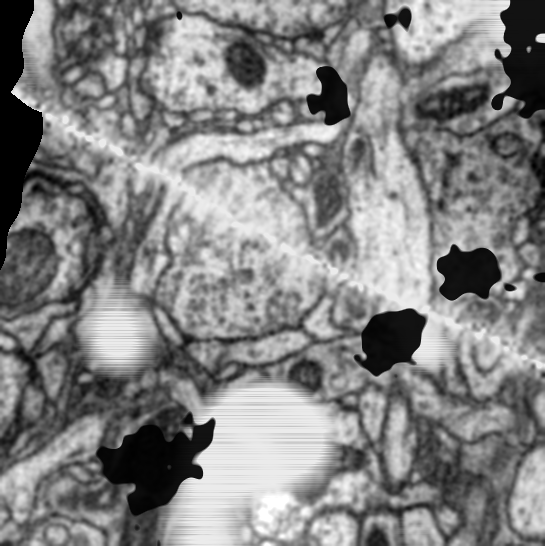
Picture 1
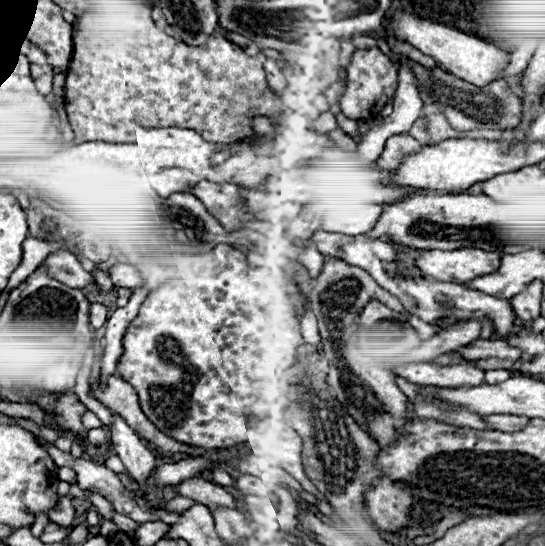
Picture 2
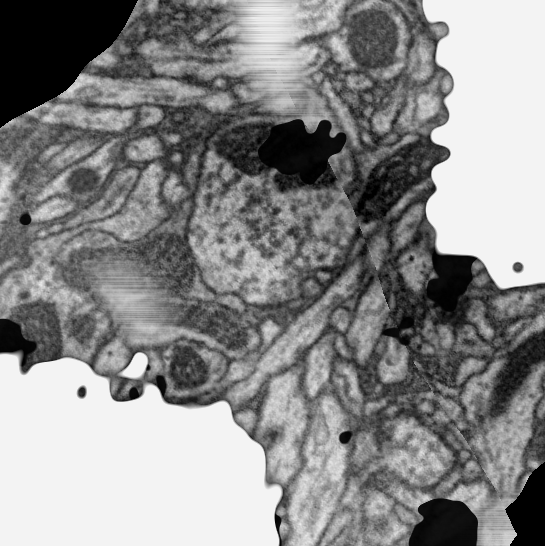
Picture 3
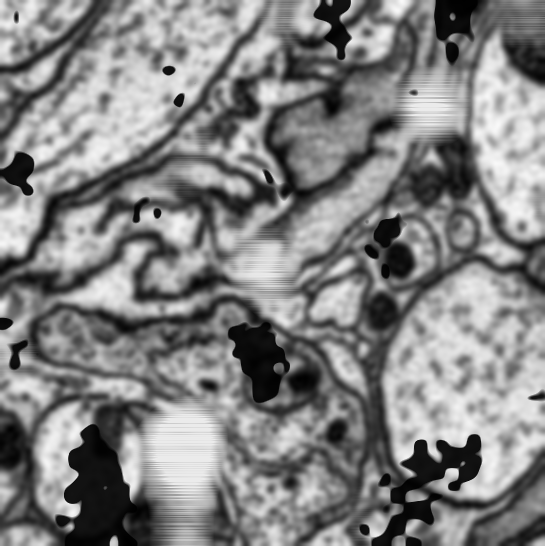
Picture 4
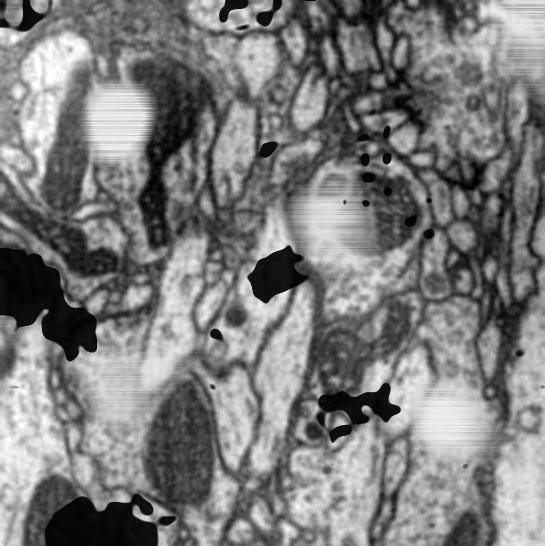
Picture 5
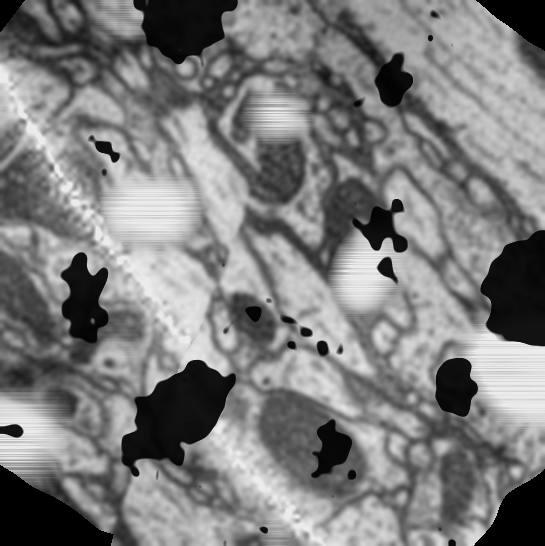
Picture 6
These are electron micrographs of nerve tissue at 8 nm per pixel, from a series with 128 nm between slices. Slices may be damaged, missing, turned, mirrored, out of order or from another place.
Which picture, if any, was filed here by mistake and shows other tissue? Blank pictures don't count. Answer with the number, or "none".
4

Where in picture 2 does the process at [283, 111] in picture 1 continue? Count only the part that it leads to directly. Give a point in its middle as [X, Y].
[62, 265]

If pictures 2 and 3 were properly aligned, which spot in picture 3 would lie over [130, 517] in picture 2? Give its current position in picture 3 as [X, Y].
[171, 67]

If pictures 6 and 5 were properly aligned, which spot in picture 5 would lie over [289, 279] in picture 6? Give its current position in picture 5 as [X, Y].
[292, 307]

